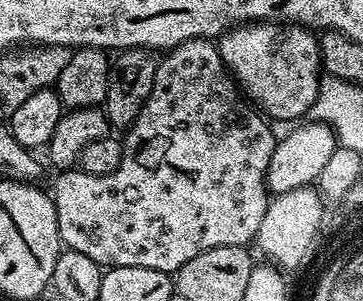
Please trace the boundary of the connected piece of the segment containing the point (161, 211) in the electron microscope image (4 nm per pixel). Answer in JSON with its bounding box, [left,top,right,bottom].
[52,39,276,273]

